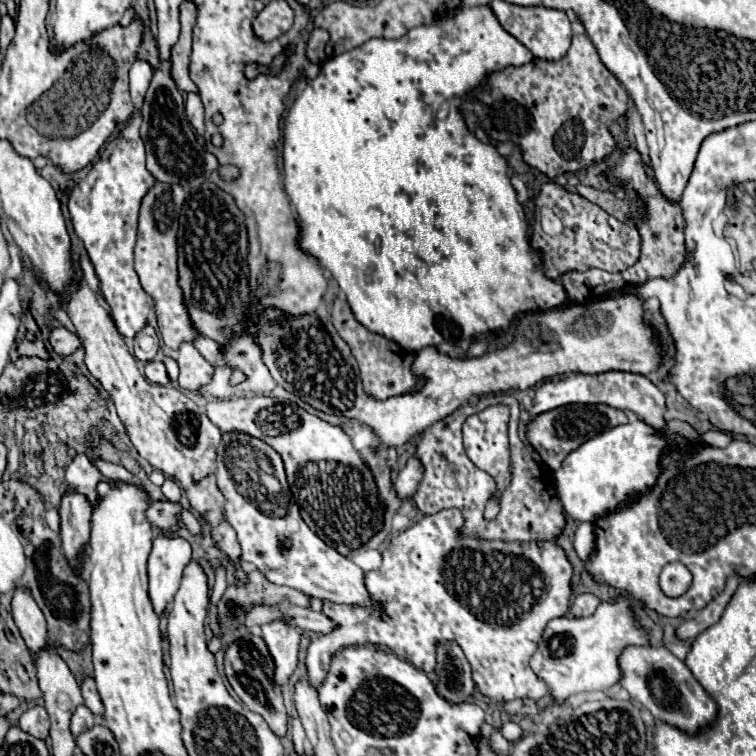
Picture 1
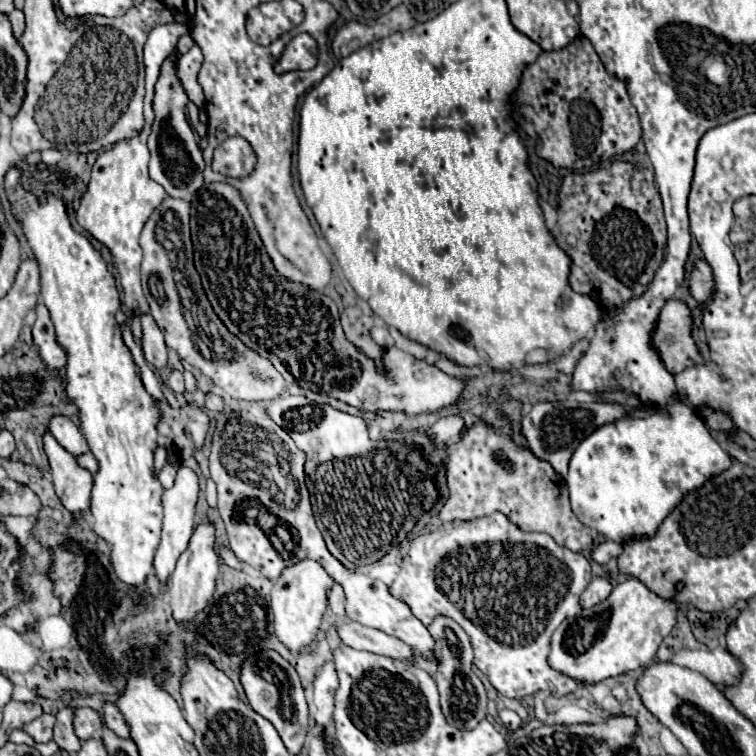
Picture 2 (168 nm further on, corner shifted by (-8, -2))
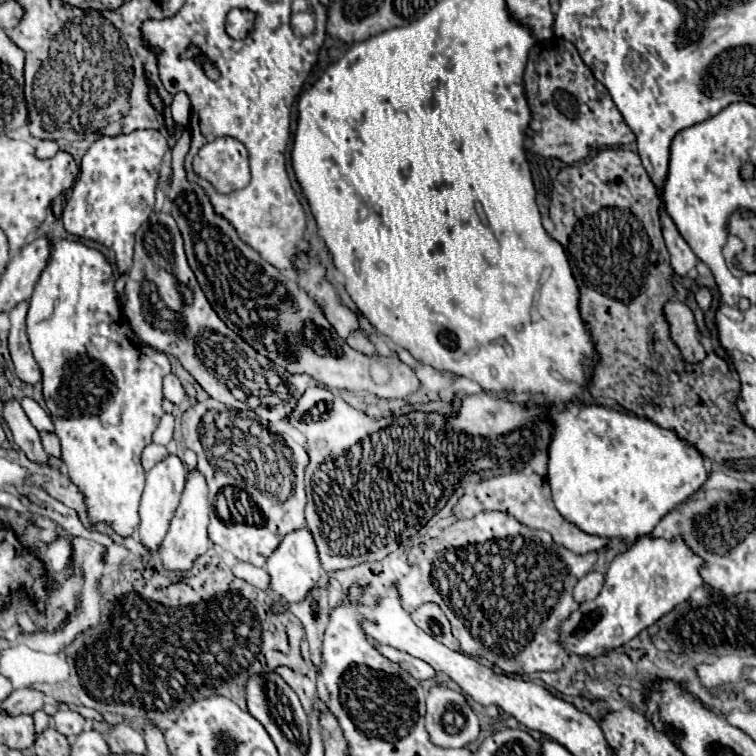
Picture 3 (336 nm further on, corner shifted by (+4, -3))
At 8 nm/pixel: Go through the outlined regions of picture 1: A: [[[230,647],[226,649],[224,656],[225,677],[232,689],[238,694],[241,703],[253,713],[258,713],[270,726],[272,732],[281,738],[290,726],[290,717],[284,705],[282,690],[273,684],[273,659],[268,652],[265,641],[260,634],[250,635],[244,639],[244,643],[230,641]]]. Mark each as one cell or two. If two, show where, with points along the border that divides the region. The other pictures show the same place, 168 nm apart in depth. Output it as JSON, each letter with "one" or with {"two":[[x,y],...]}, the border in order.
{"A":"one"}

